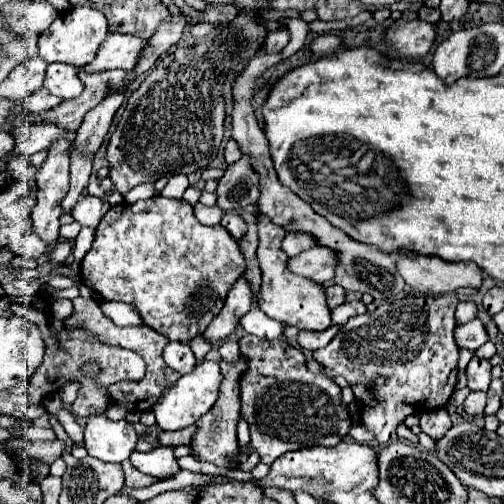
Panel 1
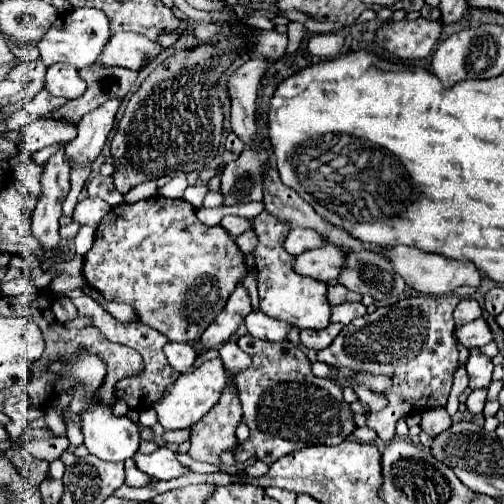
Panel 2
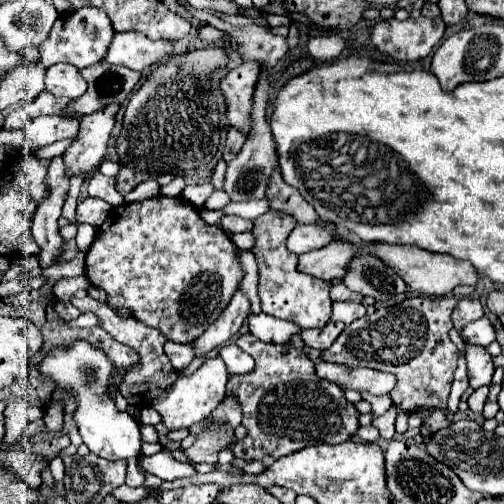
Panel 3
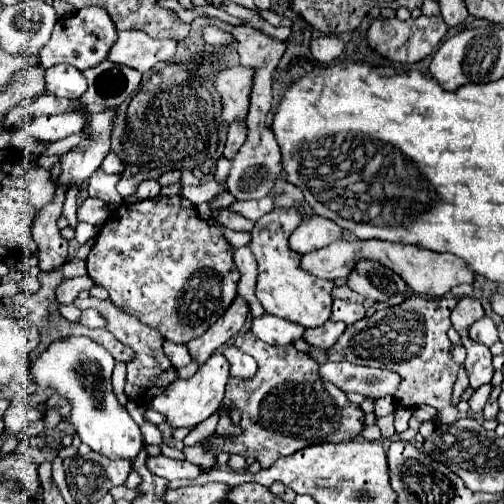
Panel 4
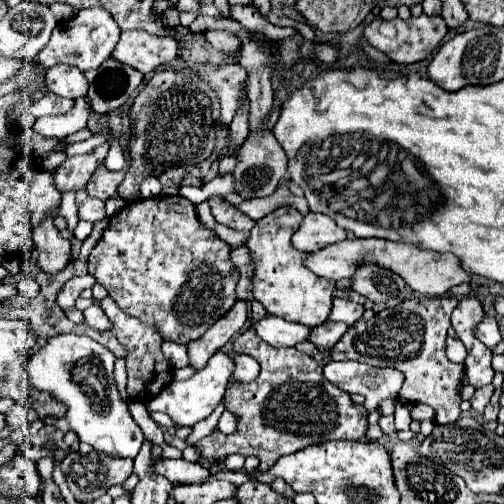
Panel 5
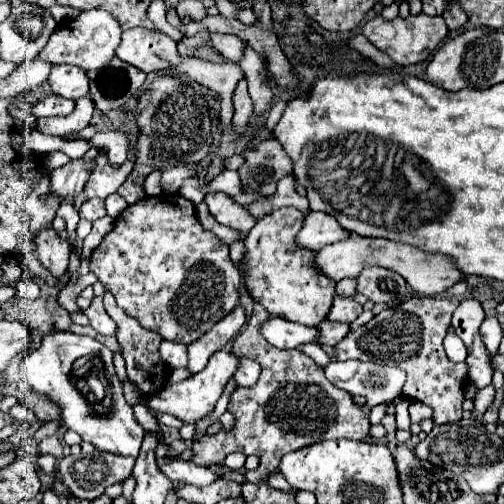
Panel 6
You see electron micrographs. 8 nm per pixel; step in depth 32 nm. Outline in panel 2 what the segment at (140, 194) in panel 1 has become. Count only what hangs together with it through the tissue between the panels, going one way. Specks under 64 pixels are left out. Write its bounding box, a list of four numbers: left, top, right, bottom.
[124,180,158,204]

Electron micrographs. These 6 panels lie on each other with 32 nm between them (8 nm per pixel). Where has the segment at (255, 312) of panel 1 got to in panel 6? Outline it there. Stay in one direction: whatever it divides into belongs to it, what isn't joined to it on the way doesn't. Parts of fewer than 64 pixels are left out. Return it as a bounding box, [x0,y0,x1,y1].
[262,318,320,348]

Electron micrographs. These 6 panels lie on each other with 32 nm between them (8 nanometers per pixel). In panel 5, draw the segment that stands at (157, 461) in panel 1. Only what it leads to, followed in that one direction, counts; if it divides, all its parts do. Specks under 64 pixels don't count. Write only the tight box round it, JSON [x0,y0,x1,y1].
[154,460,212,484]

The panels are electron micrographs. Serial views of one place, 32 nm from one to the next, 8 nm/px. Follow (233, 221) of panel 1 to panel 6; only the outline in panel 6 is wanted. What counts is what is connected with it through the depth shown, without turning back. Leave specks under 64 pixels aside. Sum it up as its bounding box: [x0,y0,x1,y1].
[204,192,256,234]

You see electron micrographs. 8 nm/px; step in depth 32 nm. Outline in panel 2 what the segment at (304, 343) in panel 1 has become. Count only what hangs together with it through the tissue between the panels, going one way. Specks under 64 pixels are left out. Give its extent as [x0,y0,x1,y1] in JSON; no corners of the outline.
[300,322,342,350]

